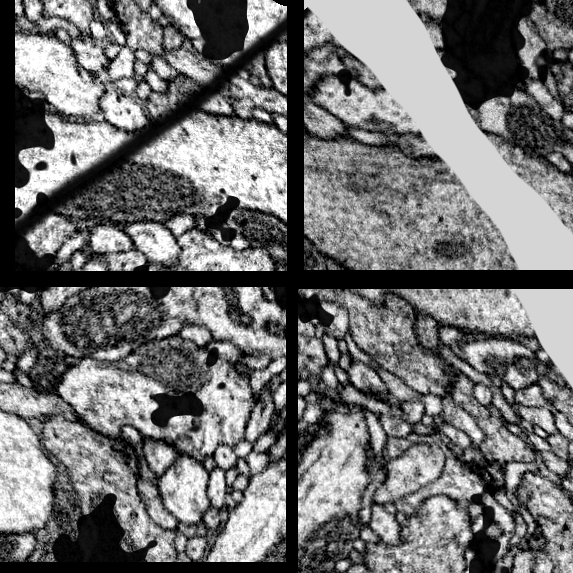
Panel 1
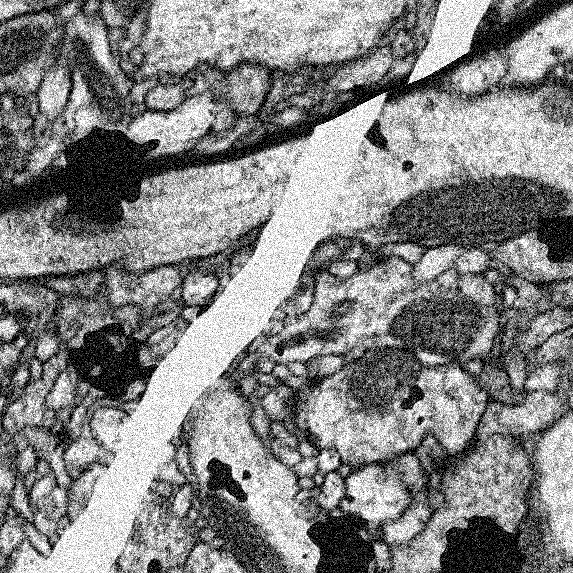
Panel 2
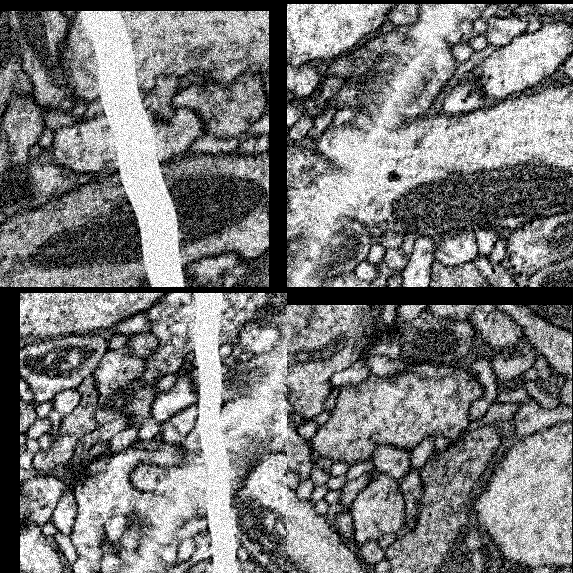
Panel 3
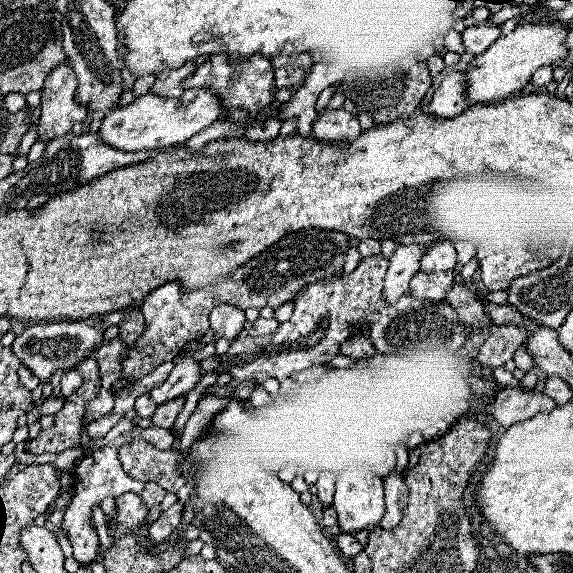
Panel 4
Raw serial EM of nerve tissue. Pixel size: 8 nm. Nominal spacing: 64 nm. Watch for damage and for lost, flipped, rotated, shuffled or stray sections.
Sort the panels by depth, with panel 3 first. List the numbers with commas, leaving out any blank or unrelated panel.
3, 4, 1, 2

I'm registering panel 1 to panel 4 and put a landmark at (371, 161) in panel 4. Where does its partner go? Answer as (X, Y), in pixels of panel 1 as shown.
(185, 140)

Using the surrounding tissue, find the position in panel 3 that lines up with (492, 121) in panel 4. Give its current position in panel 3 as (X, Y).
(524, 113)

